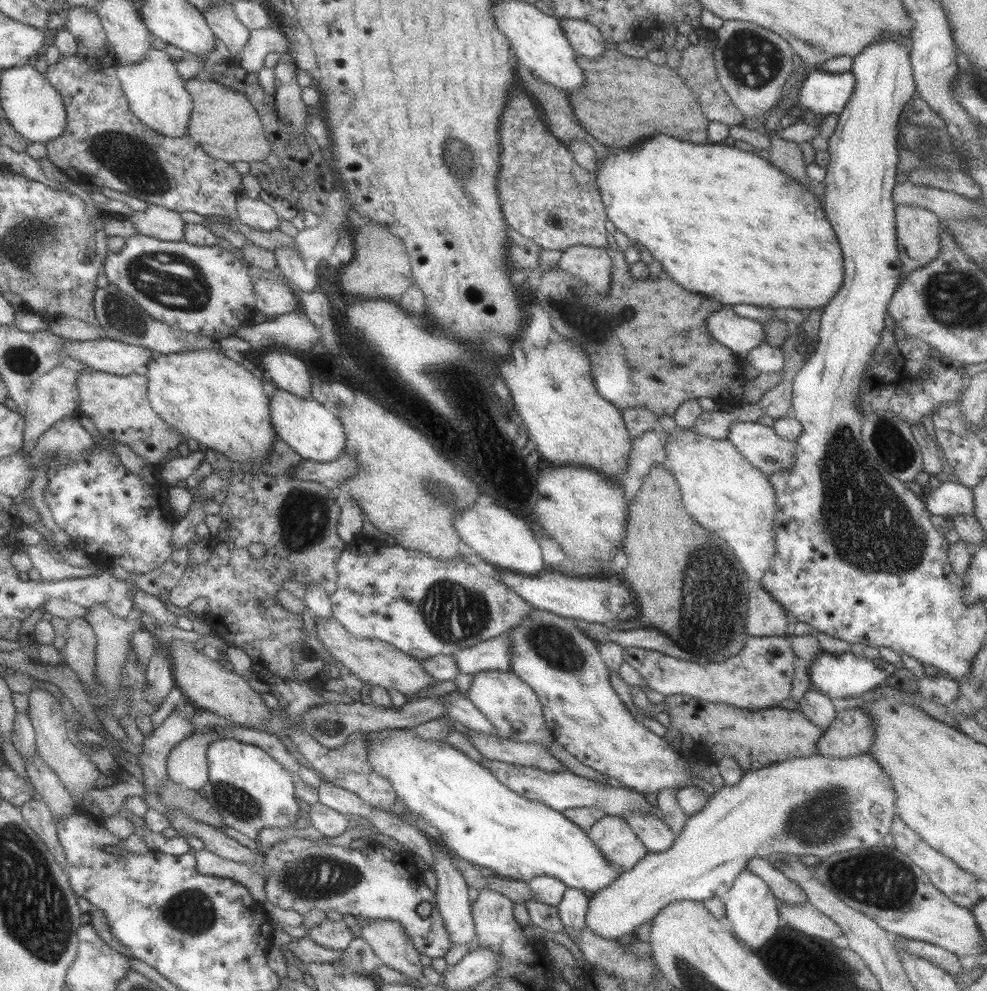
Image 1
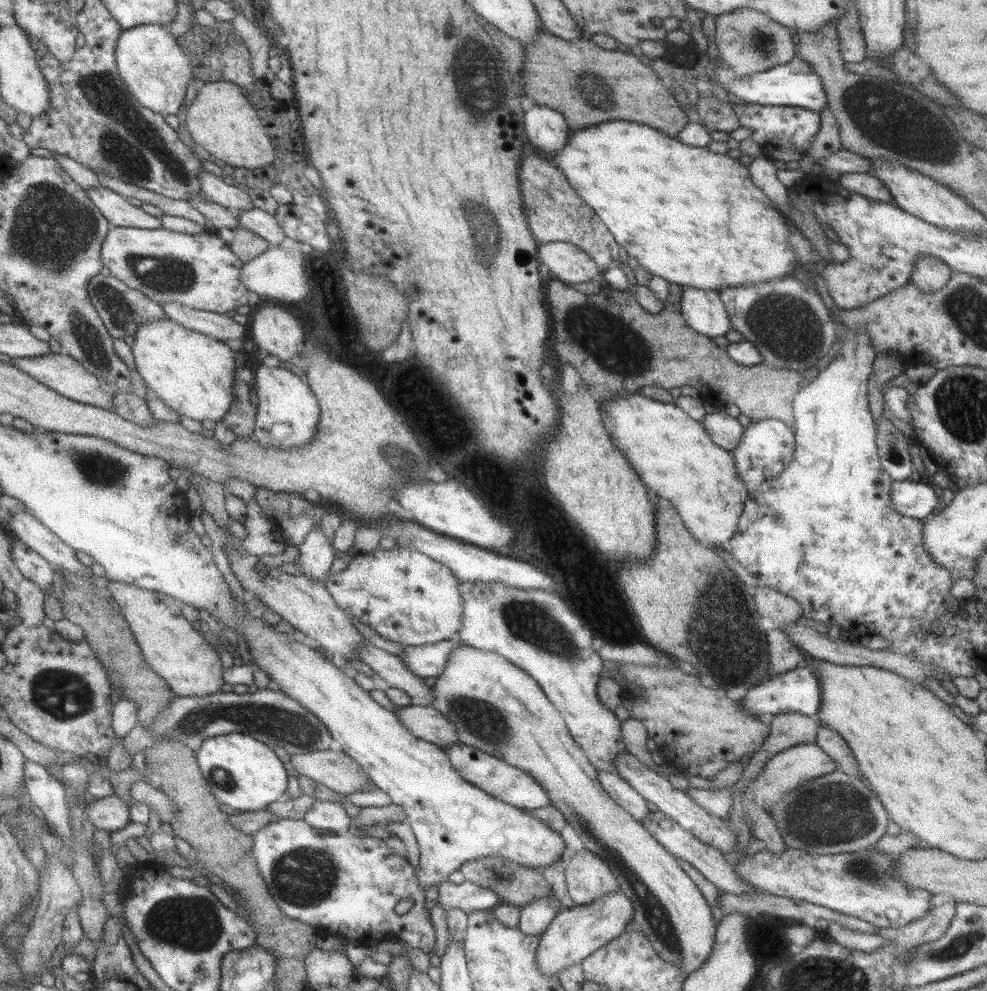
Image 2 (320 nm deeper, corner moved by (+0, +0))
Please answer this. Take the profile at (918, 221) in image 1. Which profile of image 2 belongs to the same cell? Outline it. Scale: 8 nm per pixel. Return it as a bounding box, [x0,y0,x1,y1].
[910,255,951,293]

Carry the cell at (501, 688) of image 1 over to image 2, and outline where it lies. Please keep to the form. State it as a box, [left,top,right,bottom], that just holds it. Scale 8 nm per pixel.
[430,645,715,974]

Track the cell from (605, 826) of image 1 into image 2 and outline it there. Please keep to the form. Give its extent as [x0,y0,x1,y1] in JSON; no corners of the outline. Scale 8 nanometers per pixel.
[564,848,617,906]

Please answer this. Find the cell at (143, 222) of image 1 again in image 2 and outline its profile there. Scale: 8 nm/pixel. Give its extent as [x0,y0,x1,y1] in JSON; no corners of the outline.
[86,186,160,229]

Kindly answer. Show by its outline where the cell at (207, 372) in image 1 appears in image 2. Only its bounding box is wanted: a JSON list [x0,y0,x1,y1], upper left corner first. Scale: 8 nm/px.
[130,320,241,420]

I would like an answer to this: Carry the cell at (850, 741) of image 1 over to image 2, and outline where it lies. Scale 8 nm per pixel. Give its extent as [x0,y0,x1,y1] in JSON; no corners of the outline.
[747,743,837,814]

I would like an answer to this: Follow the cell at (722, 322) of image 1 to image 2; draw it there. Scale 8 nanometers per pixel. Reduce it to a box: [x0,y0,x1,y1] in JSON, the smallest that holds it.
[680,286,730,339]

